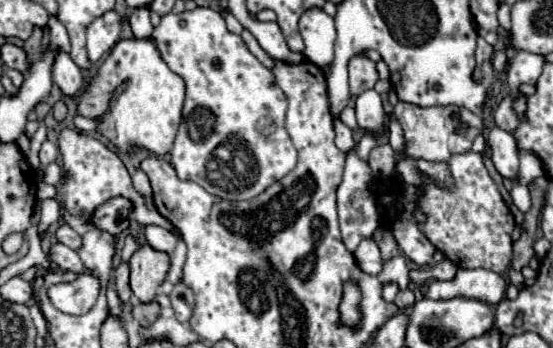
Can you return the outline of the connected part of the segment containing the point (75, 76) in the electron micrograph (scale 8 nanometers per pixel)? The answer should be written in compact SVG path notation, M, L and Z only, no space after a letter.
M59 51L53 63L53 81L67 97L77 97L83 89L83 73L65 51Z

